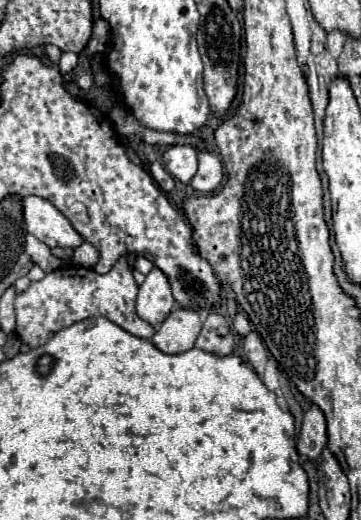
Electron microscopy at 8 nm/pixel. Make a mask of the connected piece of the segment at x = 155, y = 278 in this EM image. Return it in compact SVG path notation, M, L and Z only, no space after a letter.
M152 268L144 284L140 286L136 298L136 314L150 326L158 326L166 320L172 306L174 306L174 298L168 278L158 268Z

